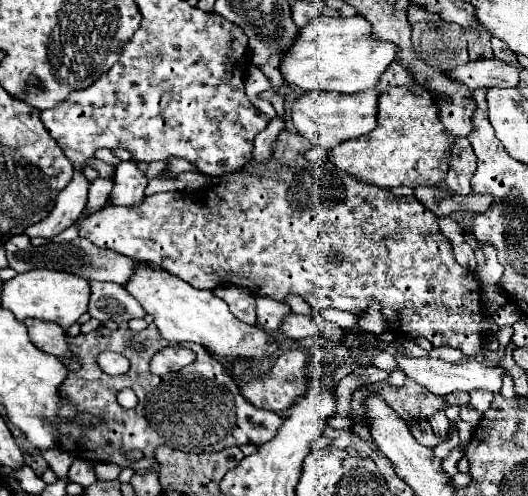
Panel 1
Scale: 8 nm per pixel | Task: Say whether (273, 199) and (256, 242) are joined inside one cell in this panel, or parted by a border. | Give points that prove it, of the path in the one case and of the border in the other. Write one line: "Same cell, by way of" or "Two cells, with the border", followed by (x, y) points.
Same cell, by way of (268, 210)

